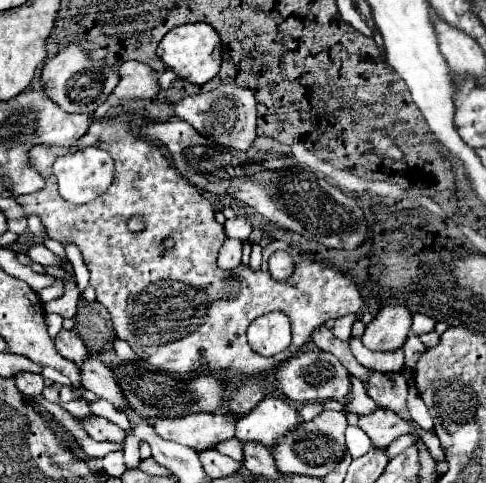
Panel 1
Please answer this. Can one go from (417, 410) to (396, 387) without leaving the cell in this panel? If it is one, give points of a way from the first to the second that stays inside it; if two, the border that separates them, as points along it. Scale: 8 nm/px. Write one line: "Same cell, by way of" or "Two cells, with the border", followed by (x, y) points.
Two cells, with the border (409, 385), (406, 400), (407, 409), (409, 410), (409, 415), (411, 416), (411, 419), (416, 423), (416, 425)

